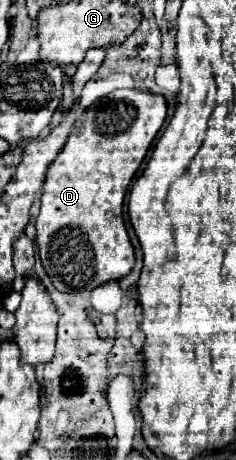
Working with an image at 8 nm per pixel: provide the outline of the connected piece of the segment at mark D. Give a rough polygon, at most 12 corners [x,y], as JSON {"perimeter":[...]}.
{"perimeter":[[100,97],[46,171],[40,261],[58,291],[132,271],[126,189],[166,99]]}

